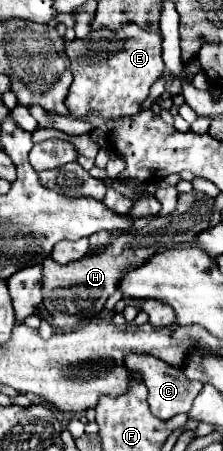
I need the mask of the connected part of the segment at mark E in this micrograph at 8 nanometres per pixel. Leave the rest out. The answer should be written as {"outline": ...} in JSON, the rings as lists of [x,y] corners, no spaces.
{"outline":[[[126,23],[126,27],[114,33],[110,41],[68,41],[66,53],[72,59],[70,71],[74,75],[66,97],[66,107],[76,119],[88,113],[98,115],[102,119],[120,119],[136,115],[140,111],[140,103],[148,97],[152,83],[166,69],[160,57],[162,37],[158,33],[144,31],[132,23]]]}

